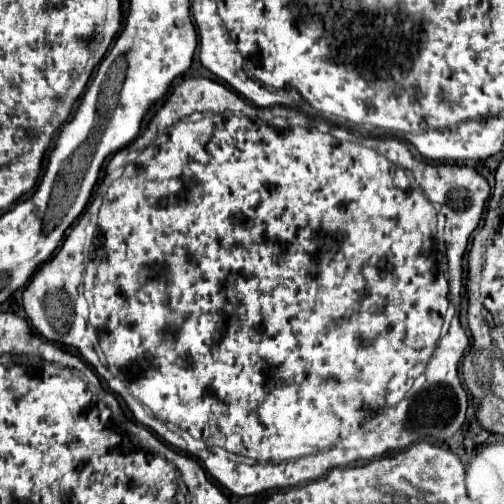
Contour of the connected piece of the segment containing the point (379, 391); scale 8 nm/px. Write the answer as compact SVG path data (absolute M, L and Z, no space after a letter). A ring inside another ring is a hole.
M194 77L194 79L186 79L186 81L182 81L182 83L180 83L180 85L178 85L178 87L176 87L176 89L174 89L174 91L172 91L172 95L170 95L170 97L168 97L168 101L166 101L166 103L164 103L164 106L162 106L162 109L159 109L159 110L158 110L158 112L157 112L157 113L156 113L156 115L155 115L155 116L154 116L154 118L153 118L153 119L152 119L152 121L151 121L151 122L150 122L150 123L149 123L149 125L148 125L148 126L147 126L147 128L146 128L146 129L145 129L145 130L144 130L144 131L141 131L141 132L140 132L140 134L143 134L143 136L149 136L149 137L151 137L151 144L152 144L152 143L153 143L153 141L154 141L154 145L152 145L152 147L154 147L154 149L144 149L144 151L142 151L142 153L140 153L140 155L138 155L138 157L137 157L137 156L135 156L135 152L134 152L134 151L133 151L133 149L132 149L132 147L124 147L124 149L121 149L121 150L120 150L120 151L118 151L118 152L116 152L116 153L115 153L115 154L114 154L114 155L113 155L113 157L112 157L112 158L111 158L111 160L110 160L110 161L109 161L109 163L108 163L108 164L107 164L107 166L106 166L106 167L105 167L105 169L104 169L104 175L103 175L103 178L102 178L102 179L101 179L101 182L99 182L99 183L98 183L98 187L97 187L97 186L96 186L96 187L95 187L95 191L94 191L94 195L93 195L93 196L92 196L92 198L91 198L91 200L90 200L90 203L88 203L88 205L87 205L87 206L86 206L86 209L85 209L85 210L84 210L84 213L83 213L83 214L82 214L82 215L81 215L81 217L82 217L82 216L83 216L83 215L84 215L84 214L89 214L89 217L82 217L82 221L80 221L80 223L78 223L78 225L76 225L76 227L74 227L74 229L72 229L72 231L70 231L70 235L68 235L68 237L66 237L66 241L64 241L64 245L62 245L62 247L60 247L60 251L58 251L58 253L56 253L56 255L54 255L54 257L52 257L52 259L50 259L50 261L46 261L46 263L44 263L44 265L42 265L42 267L40 267L40 269L38 269L38 271L36 271L36 273L34 273L34 275L32 275L32 281L30 281L30 283L28 283L28 287L26 287L26 289L24 289L24 295L22 295L22 299L24 299L24 311L26 311L26 315L28 315L28 317L30 317L30 323L32 323L32 325L34 325L34 329L36 329L36 331L38 331L38 333L40 333L40 335L42 335L42 337L46 337L46 339L48 339L48 341L54 341L54 343L56 343L56 341L58 341L58 343L62 343L62 345L72 345L72 347L76 347L76 349L78 349L78 351L80 351L80 353L82 353L82 357L84 357L84 359L88 359L88 363L90 363L90 365L94 365L94 369L96 369L96 373L98 373L98 375L100 375L100 377L102 377L102 379L104 379L104 381L106 381L106 383L108 383L108 387L110 387L110 389L112 389L112 391L114 391L114 393L118 393L118 395L120 395L120 397L122 397L122 399L124 399L124 401L126 401L126 405L128 405L128 407L130 407L130 411L132 411L132 413L134 413L134 409L136 409L136 413L134 413L134 419L136 419L136 421L138 421L138 423L142 423L142 425L144 425L144 427L148 427L148 429L152 429L152 431L154 431L154 433L156 433L156 435L160 435L160 437L162 437L162 439L164 439L164 441L166 441L166 443L170 443L170 445L174 445L174 447L178 447L178 449L182 449L182 451L188 451L188 453L192 453L192 455L196 455L196 457L198 457L198 459L200 459L200 461L202 461L202 463L204 463L204 467L206 467L206 471L208 471L208 473L210 473L210 475L212 475L212 477L214 477L214 479L216 479L216 481L218 481L218 483L220 483L220 485L222 485L222 487L226 487L226 489L228 489L228 491L230 491L230 493L234 493L234 495L256 495L256 493L262 493L262 491L270 491L270 489L286 489L286 487L296 487L296 485L304 485L304 483L310 483L310 481L316 481L316 479L320 479L320 477L324 477L324 475L326 475L326 473L328 473L328 471L332 471L332 469L336 469L336 467L348 467L348 465L352 465L352 463L354 463L354 461L372 461L372 459L378 459L378 457L382 457L382 455L386 455L386 453L390 453L390 451L402 451L402 449L406 449L406 447L410 447L410 445L414 445L414 443L418 443L418 441L444 441L444 439L448 439L448 437L452 437L452 435L454 435L454 433L456 433L456 431L458 431L458 429L460 429L460 427L462 427L462 423L464 423L464 419L466 419L466 409L468 409L468 401L466 401L466 399L468 399L468 395L466 395L466 391L464 391L464 387L462 387L462 383L460 383L460 377L458 377L458 363L460 363L460 359L462 359L462 355L464 355L464 351L466 351L466 347L468 347L468 337L466 337L466 333L464 333L464 329L462 329L462 325L460 325L460 321L458 321L458 317L459 317L459 316L460 316L460 314L459 314L459 312L460 312L460 309L459 309L459 310L458 310L458 309L457 309L457 307L456 307L456 306L455 306L455 305L460 305L460 299L462 299L462 291L464 291L464 285L462 285L462 279L464 279L464 275L462 275L462 259L464 259L464 253L466 253L466 243L468 243L468 237L470 237L470 235L472 235L472 231L474 231L474 229L476 229L476 225L478 225L478 221L480 221L480 217L482 217L482 211L484 211L484 205L486 205L486 199L488 199L488 195L490 195L490 185L488 185L488 181L486 181L486 179L484 179L484 177L482 177L482 175L478 175L478 171L476 171L476 169L472 169L472 167L460 167L460 165L446 165L446 163L424 163L424 161L416 161L416 159L414 159L414 157L412 157L412 155L410 155L410 151L408 151L408 147L406 147L406 145L404 145L404 143L398 143L398 151L396 151L396 149L394 149L394 153L396 153L396 157L394 157L394 161L396 161L396 165L392 165L392 161L388 161L388 159L386 159L386 157L380 157L380 153L376 153L376 151L374 151L374 149L364 149L364 145L360 145L360 143L352 143L352 141L338 141L338 139L336 139L336 137L332 137L332 135L330 135L330 133L322 133L322 131L318 131L318 129L316 129L316 127L312 127L312 125L298 125L298 123L296 123L296 125L294 125L294 123L292 123L292 121L302 121L302 119L306 119L306 115L305 115L305 114L304 114L304 113L296 113L296 111L292 111L292 110L291 110L291 108L288 108L288 107L285 107L285 106L282 106L282 105L276 105L276 106L274 106L274 107L268 107L268 109L258 109L258 113L256 113L256 117L252 117L252 115L250 115L250 117L240 117L240 115L230 115L230 114L227 114L227 113L226 113L226 111L230 111L230 113L240 113L240 115L246 115L246 113L250 113L250 111L254 111L254 107L250 107L250 103L246 103L246 101L244 101L244 99L242 99L242 97L240 97L240 95L238 95L238 93L234 93L234 91L232 91L232 89L228 89L228 87L226 87L226 85L222 85L222 83L218 83L218 81L212 81L212 79L204 79L204 77ZM424 181L428 181L428 189L424 189L424 192L423 192L423 191L422 191L422 189L423 189L423 185L424 185ZM444 241L446 241L446 247L445 247L445 248L444 248L444 250L445 250L445 252L446 252L446 255L445 255L445 252L444 252L444 254L442 254L442 255L438 255L438 259L437 259L437 263L436 263L436 255L434 255L434 244L436 244L436 245L438 245L438 244L444 244L444 246L445 246L445 243L444 243ZM84 276L86 276L86 279L84 279L84 278L83 278L83 282L82 282L82 284L81 284L81 286L80 286L80 288L79 288L79 296L82 296L82 297L83 297L83 298L85 298L85 297L84 297L84 295L86 295L86 301L88 301L88 305L90 305L90 317L88 317L88 321L90 321L90 323L92 323L92 327L94 327L94 329L96 329L96 332L95 332L95 330L93 330L93 329L92 329L92 328L91 328L91 327L89 327L89 326L87 326L87 327L84 327L84 321L86 321L86 319L84 319L84 317L78 317L78 315L76 315L76 311L74 311L74 307L76 307L76 299L78 299L78 285L80 285L80 277L84 277ZM97 342L98 342L98 347L100 347L100 349L102 349L102 353L104 353L104 359L106 359L106 365L110 365L110 373L108 373L108 367L106 367L106 365L104 365L104 363L102 363L102 361L100 361L100 357L99 357L99 356L98 356L98 354L97 354L97 352L96 352L96 345L97 345ZM228 451L230 451L230 453L236 453L236 455L243 455L243 457L240 457L240 462L243 462L243 463L236 463L236 461L228 461L228 457L226 457L226 455L228 455Z

